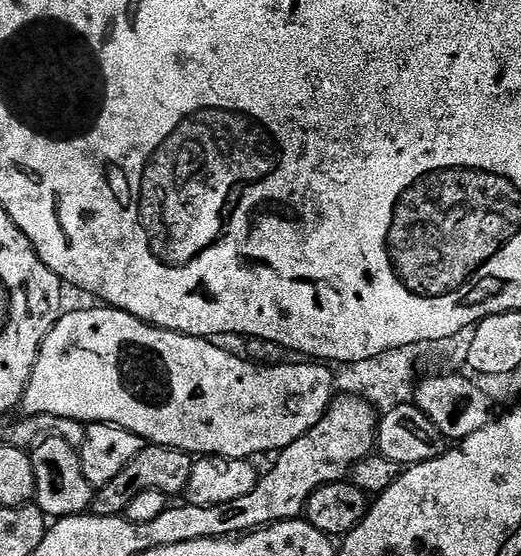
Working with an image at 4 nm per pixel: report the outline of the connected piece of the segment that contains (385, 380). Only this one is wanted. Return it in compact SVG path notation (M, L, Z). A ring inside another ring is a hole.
M474 324L460 329L458 333L440 341L430 341L425 345L418 343L401 346L400 349L386 350L384 354L365 358L364 361L337 363L333 368L335 388L341 394L361 395L379 412L391 411L399 407L400 404L413 400L414 380L412 381L412 373L416 360L421 357L423 351L428 351L432 355L443 351L446 358L458 362L459 365L464 365L468 359L471 344L475 340L476 329L476 324Z

